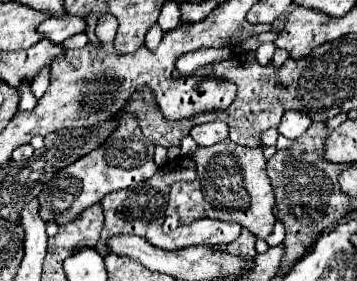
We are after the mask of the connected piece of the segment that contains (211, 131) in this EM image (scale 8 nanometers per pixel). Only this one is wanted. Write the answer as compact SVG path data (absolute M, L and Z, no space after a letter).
M224 121L196 125L190 131L190 135L198 145L214 145L214 143L220 143L220 141L224 141L228 137L228 125Z

